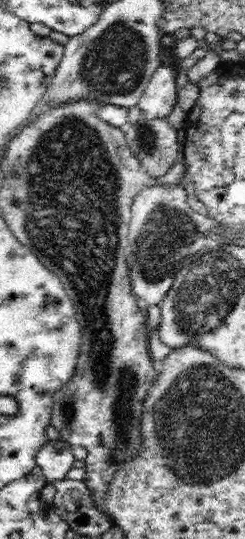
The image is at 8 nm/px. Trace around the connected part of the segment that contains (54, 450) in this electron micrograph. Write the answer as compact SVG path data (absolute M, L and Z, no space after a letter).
M49 441L37 453L37 464L48 482L56 483L66 479L73 468L75 458L71 453L71 445L67 441Z

